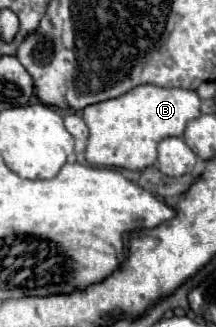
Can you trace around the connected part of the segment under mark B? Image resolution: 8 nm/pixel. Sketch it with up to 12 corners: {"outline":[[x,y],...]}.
{"outline":[[136,86],[82,110],[94,166],[144,170],[200,116],[194,90]]}

